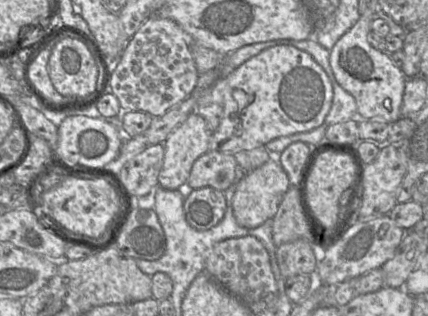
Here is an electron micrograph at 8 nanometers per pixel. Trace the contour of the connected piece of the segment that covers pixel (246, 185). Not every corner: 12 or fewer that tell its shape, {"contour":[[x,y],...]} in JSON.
{"contour":[[276,157],[237,182],[233,214],[252,229],[272,220],[289,188]]}

